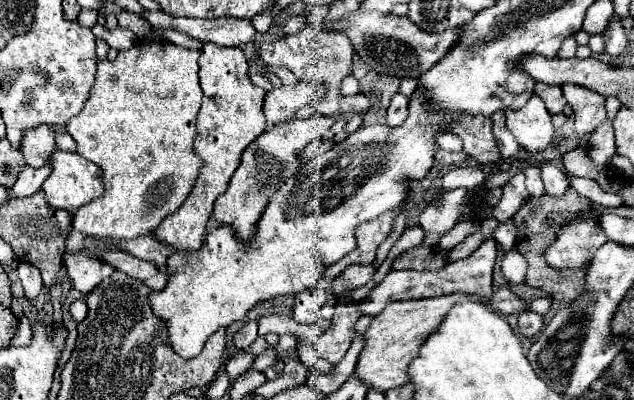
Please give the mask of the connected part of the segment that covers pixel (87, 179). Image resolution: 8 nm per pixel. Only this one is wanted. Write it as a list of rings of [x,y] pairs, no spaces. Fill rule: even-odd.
[[[71,151],[53,153],[51,167],[53,167],[53,171],[47,177],[47,181],[43,183],[43,191],[45,191],[45,197],[49,199],[51,207],[75,211],[81,205],[85,205],[87,201],[93,201],[93,199],[97,199],[97,197],[101,197],[105,193],[103,171],[95,163],[91,163],[89,159],[79,157],[77,153],[71,153]]]

